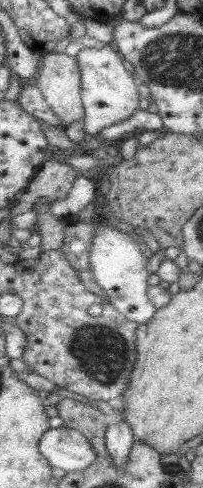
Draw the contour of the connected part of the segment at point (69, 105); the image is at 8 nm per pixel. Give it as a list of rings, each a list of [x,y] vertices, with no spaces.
[[[64,52],[48,53],[42,62],[38,85],[44,92],[48,103],[52,105],[54,111],[60,116],[65,129],[69,124],[73,124],[77,120],[83,120],[86,117],[82,70],[77,56],[70,56]]]

